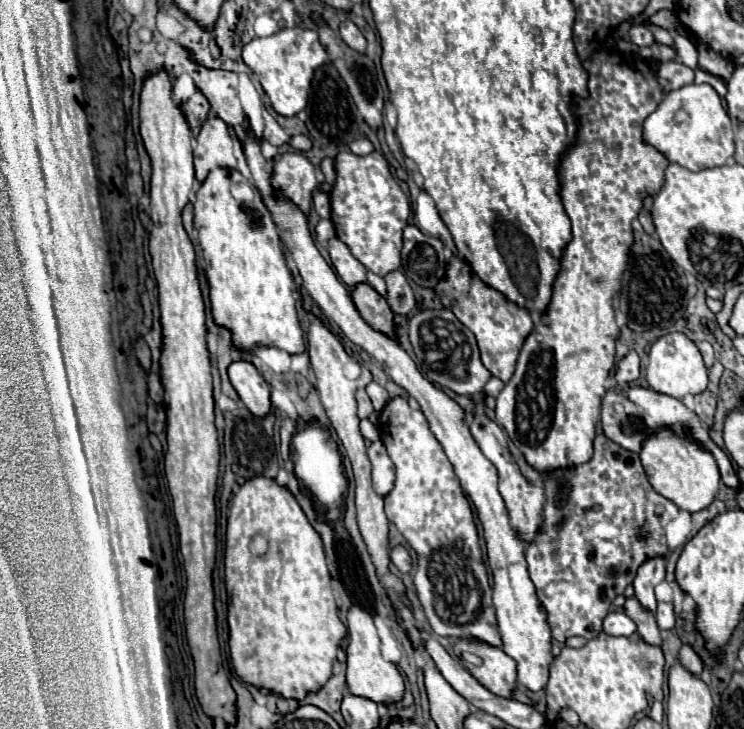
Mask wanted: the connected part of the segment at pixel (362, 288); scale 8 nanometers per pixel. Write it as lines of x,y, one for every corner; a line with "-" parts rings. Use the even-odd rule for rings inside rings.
358,283
352,289
352,301
362,315
362,319
376,331
394,339
394,321
392,311
388,309
386,299
368,283

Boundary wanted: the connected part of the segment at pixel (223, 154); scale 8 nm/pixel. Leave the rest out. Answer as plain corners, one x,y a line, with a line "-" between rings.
208,117
202,123
196,143
198,145
194,149
194,167
196,167
196,179
200,183
204,181
210,167
214,165
236,169
232,139
230,139
226,123
220,117

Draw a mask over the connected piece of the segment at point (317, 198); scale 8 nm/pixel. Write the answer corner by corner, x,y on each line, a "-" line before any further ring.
324,191
314,193
312,205
314,205
314,211
316,211
320,217
330,217
330,195
328,195
328,193
324,193

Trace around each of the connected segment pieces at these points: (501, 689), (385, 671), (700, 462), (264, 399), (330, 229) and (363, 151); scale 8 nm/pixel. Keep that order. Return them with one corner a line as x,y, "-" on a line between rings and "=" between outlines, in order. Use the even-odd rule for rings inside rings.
456,641
454,653
460,659
464,653
472,653
480,657
482,659
480,667
474,667
464,661
472,677
498,697
506,697
506,699
514,697
514,689
518,687
516,661
512,661
512,657
508,657
502,649
492,649
490,645
476,645
476,641
=
352,605
348,609
348,635
350,635
350,641
348,641
348,649
346,649
346,655
348,655
346,683
348,683
350,693
368,697
376,703
386,703
386,705
400,701
402,693
404,693
404,681
398,673
398,667
394,663
388,663
382,657
380,637
378,637
376,625
372,621
372,615
360,605
=
664,429
648,437
648,441
644,441
640,459
654,491
670,499
680,511
698,513
716,499
718,485
720,485
718,465
708,451
700,449
700,445
688,441
686,437
676,435
670,429
=
234,361
228,367
228,377
242,403
250,409
252,415
264,417
270,411
270,387
258,369
250,361
=
322,219
322,221
316,225
316,237
318,237
320,243
332,239
334,235
336,235
336,233
334,233
334,225
332,225
330,219
=
358,137
358,139
350,145
350,149
352,149
352,153
356,153
356,155
370,155
370,153
374,151
372,143
370,143
366,137

